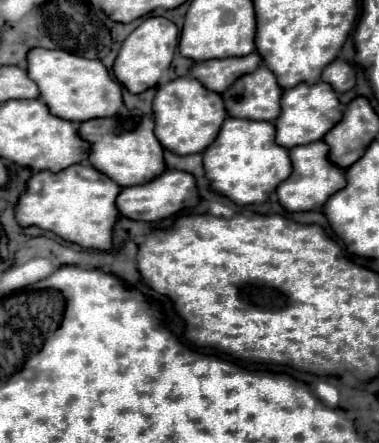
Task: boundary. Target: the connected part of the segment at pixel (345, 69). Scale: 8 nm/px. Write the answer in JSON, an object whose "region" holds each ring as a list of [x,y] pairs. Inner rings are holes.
{"region":[[[336,59],[322,71],[320,79],[324,83],[328,83],[336,93],[344,93],[344,91],[350,91],[354,87],[356,73],[354,73],[352,65],[348,65],[342,59]]]}

